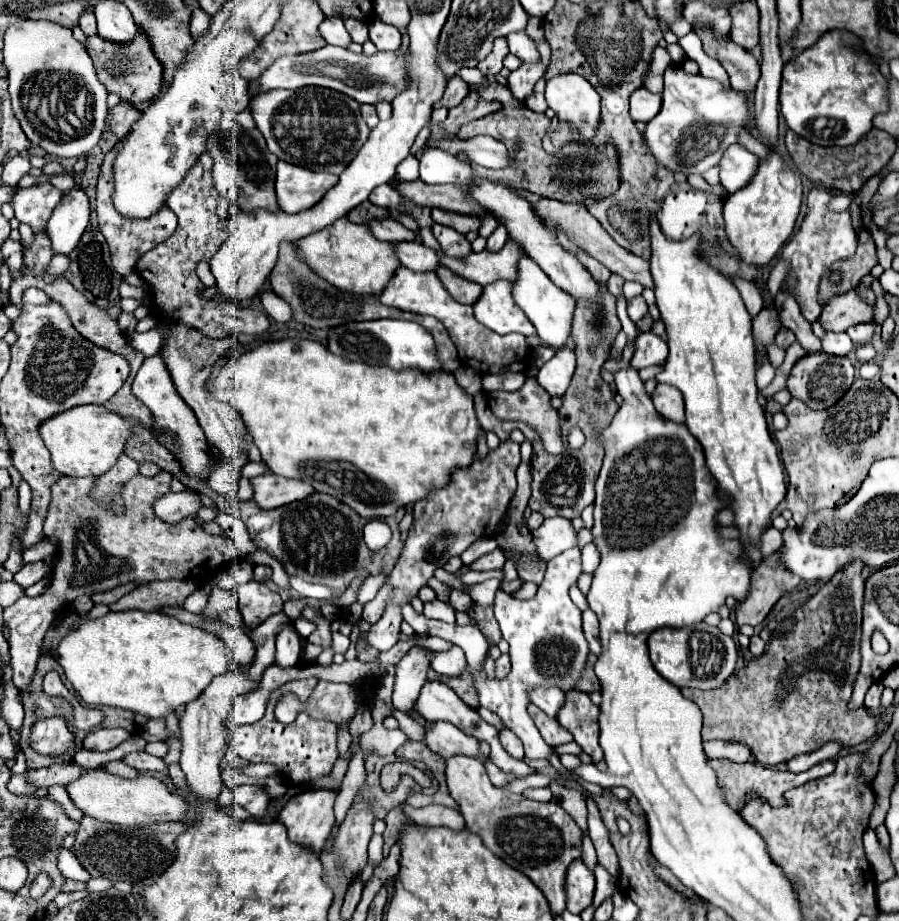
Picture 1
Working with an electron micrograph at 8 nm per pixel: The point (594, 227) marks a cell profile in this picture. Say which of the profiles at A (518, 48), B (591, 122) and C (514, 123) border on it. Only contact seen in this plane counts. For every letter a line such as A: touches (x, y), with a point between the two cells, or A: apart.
A: apart
B: apart
C: touches (564, 201)

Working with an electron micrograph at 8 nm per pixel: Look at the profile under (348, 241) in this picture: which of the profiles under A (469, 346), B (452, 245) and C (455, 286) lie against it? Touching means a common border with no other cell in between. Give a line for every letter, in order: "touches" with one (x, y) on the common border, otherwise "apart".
A: touches (388, 281)
B: apart
C: apart

